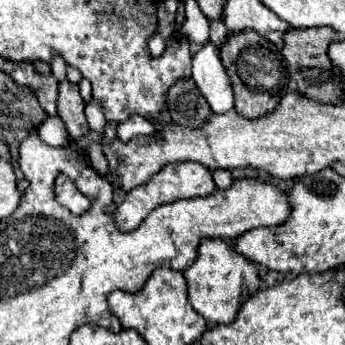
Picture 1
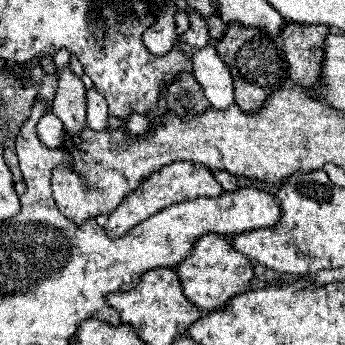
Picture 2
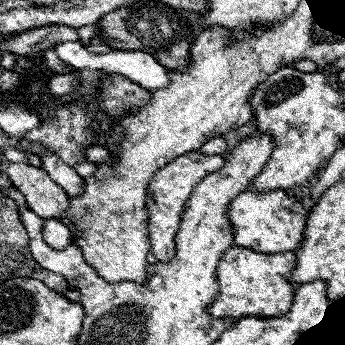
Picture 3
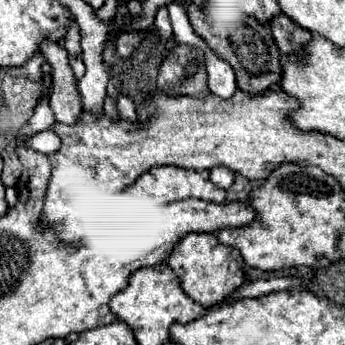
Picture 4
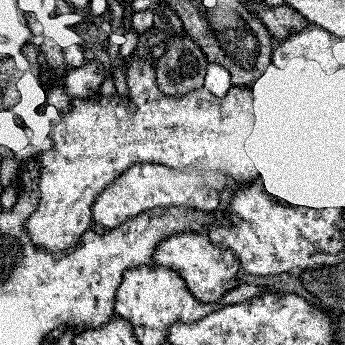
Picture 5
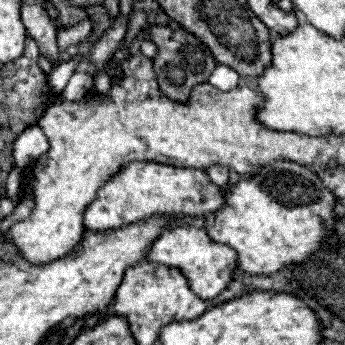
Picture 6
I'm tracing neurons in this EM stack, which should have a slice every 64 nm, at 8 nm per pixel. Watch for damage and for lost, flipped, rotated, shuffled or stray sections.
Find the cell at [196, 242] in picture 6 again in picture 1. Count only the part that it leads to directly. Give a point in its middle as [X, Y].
[218, 283]

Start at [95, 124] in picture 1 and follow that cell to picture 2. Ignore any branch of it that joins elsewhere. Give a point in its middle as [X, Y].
[98, 108]

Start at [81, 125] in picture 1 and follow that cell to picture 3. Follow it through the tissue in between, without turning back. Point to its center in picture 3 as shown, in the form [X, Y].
[44, 196]

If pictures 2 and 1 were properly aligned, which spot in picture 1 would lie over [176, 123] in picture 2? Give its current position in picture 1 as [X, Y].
[172, 124]

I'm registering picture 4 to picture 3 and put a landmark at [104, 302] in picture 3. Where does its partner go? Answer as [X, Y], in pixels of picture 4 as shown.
[31, 220]

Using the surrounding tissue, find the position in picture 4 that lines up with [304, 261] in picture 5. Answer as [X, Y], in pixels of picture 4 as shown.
[307, 255]

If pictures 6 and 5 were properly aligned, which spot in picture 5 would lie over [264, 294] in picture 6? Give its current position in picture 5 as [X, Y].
[264, 296]

